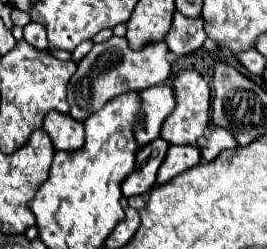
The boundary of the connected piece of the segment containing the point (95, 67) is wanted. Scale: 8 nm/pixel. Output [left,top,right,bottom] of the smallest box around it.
[67,37,171,123]

